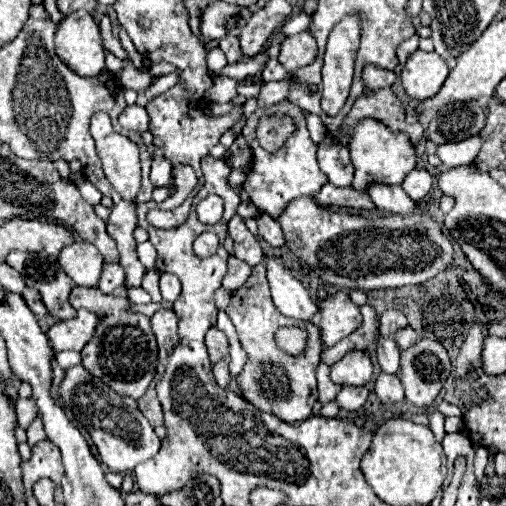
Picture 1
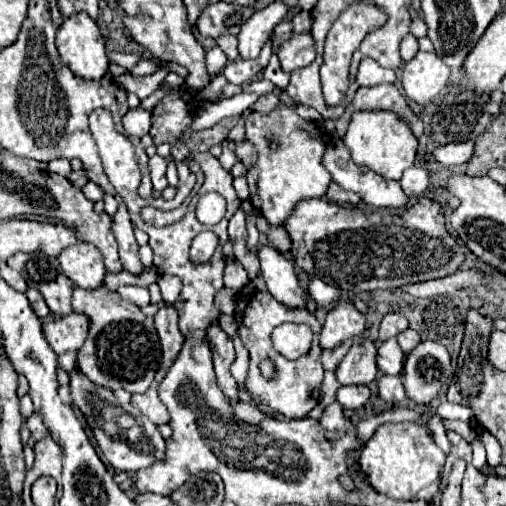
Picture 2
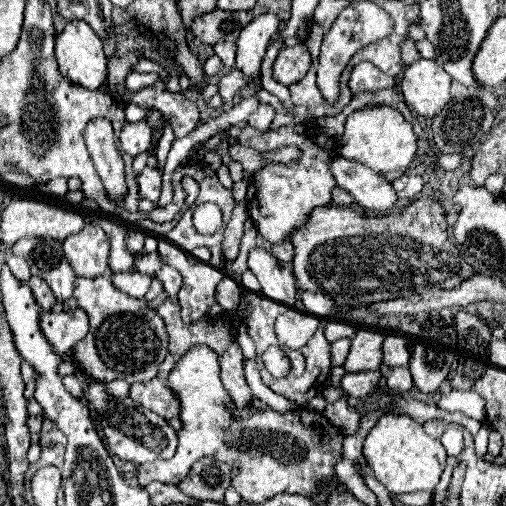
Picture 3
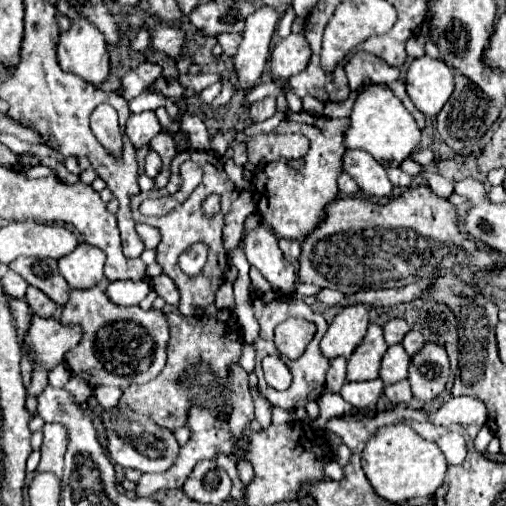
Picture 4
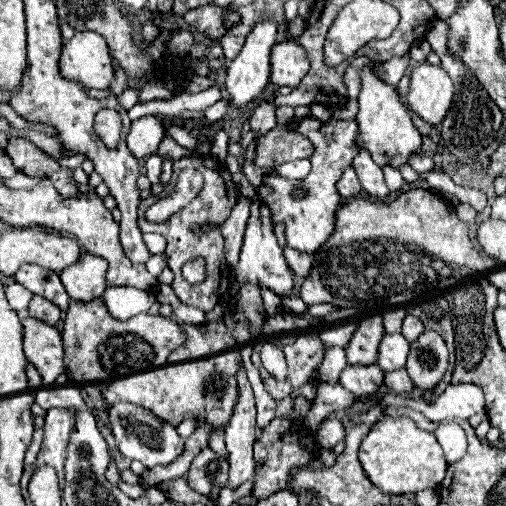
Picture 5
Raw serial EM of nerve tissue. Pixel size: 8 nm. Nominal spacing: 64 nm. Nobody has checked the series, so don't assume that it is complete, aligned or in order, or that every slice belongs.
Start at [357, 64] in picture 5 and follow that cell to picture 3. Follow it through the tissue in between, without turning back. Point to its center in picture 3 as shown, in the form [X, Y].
[367, 77]

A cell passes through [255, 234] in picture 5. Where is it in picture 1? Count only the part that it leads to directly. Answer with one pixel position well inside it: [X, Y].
[293, 300]

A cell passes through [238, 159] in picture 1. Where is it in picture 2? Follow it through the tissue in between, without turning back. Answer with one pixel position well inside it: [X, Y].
[246, 151]

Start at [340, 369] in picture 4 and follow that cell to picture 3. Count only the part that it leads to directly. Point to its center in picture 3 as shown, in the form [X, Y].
[340, 350]

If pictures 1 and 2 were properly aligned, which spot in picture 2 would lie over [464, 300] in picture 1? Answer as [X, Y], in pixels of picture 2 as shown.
[464, 300]

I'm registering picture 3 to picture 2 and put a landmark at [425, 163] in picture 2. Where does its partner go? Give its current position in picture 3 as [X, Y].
[423, 169]

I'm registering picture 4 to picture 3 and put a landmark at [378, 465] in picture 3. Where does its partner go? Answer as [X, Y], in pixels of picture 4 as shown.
[376, 472]

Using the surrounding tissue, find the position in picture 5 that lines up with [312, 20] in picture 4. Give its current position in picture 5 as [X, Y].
[314, 27]

